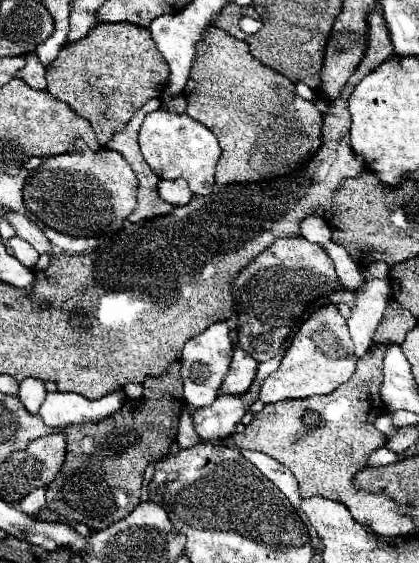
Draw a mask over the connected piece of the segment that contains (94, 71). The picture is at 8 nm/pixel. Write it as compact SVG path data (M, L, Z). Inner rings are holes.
M128 22L96 24L86 38L60 50L52 68L46 70L46 82L48 92L54 98L66 102L76 114L80 114L92 124L100 146L104 146L116 132L120 132L126 126L126 122L132 118L136 110L140 110L150 98L158 98L162 94L168 82L168 64L156 50L156 44L152 42L152 34L148 28L134 26Z

